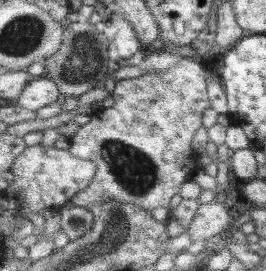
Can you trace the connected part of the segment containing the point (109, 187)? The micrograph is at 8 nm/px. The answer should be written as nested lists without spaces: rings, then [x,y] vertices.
[[[186,57],[183,62],[161,74],[147,73],[119,82],[113,92],[116,103],[111,108],[93,113],[91,121],[71,138],[69,149],[75,156],[94,160],[99,165],[94,184],[71,202],[75,203],[76,207],[85,209],[99,205],[105,199],[133,204],[151,213],[157,208],[171,209],[173,198],[181,194],[183,186],[193,181],[200,170],[197,161],[200,155],[193,149],[193,140],[197,132],[205,127],[206,110],[212,107],[208,88],[209,75],[201,59]]]

